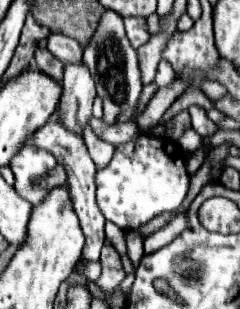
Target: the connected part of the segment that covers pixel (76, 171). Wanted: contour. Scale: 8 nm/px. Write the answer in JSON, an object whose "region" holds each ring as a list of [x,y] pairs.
{"region":[[[46,122],[44,128],[40,128],[38,132],[32,134],[32,138],[28,138],[28,144],[36,144],[36,146],[42,146],[44,150],[52,152],[56,156],[56,160],[64,166],[68,166],[68,186],[70,186],[70,198],[72,198],[72,204],[74,204],[74,210],[80,218],[80,226],[84,228],[84,236],[86,236],[86,246],[84,246],[84,252],[82,252],[82,258],[86,260],[98,260],[100,258],[100,250],[102,250],[102,240],[104,240],[104,216],[100,216],[100,210],[96,208],[96,198],[94,198],[94,172],[96,172],[96,166],[88,154],[88,148],[84,144],[84,138],[68,128],[64,128],[62,124],[52,124]]]}

